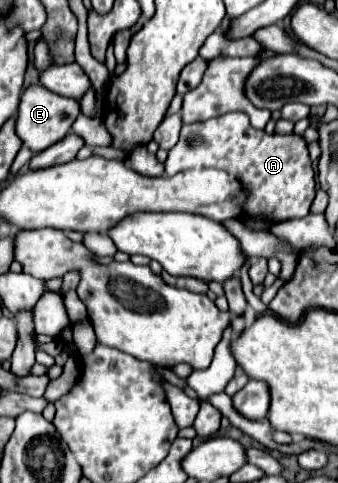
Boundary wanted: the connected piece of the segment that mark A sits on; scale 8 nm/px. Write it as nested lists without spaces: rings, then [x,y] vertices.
[[[229,112],[205,122],[187,124],[181,130],[177,144],[165,160],[165,174],[175,176],[191,168],[219,168],[233,174],[243,190],[247,190],[241,212],[243,220],[255,220],[257,216],[273,222],[303,218],[309,214],[315,198],[315,172],[303,136],[255,130],[243,112]]]

